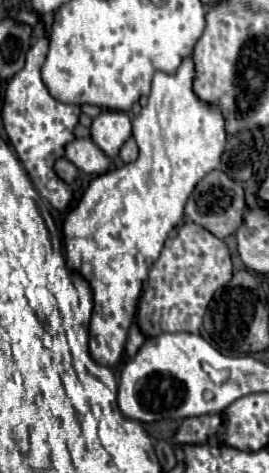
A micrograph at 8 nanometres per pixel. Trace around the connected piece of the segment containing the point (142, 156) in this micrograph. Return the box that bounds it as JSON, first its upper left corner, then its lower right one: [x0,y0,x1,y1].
[63,55,227,367]

